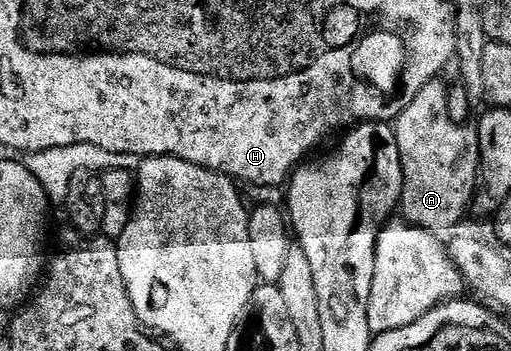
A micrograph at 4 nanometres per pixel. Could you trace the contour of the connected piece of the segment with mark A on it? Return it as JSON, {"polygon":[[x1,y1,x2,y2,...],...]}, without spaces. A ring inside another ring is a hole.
{"polygon":[[405,109,393,122,394,134,396,135,396,143,400,147,400,159,402,160,402,199,400,202,400,213,409,224,419,225,421,229,431,231,443,231,442,229,450,229,453,225,458,225,462,221,462,216,468,213,472,202,476,196,476,190,480,185,480,162,478,159,478,135,477,132,470,130,467,126,453,127,444,120,436,120,435,122,426,121,427,117,422,116,419,109]]}

